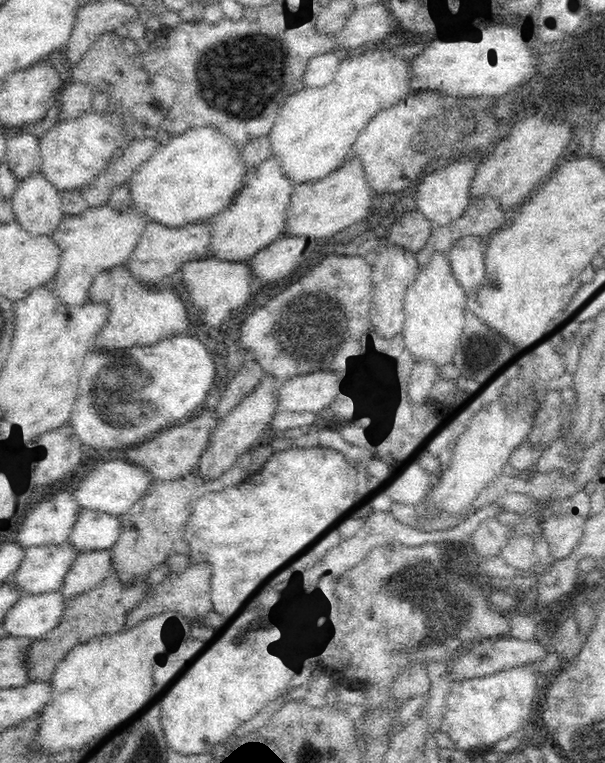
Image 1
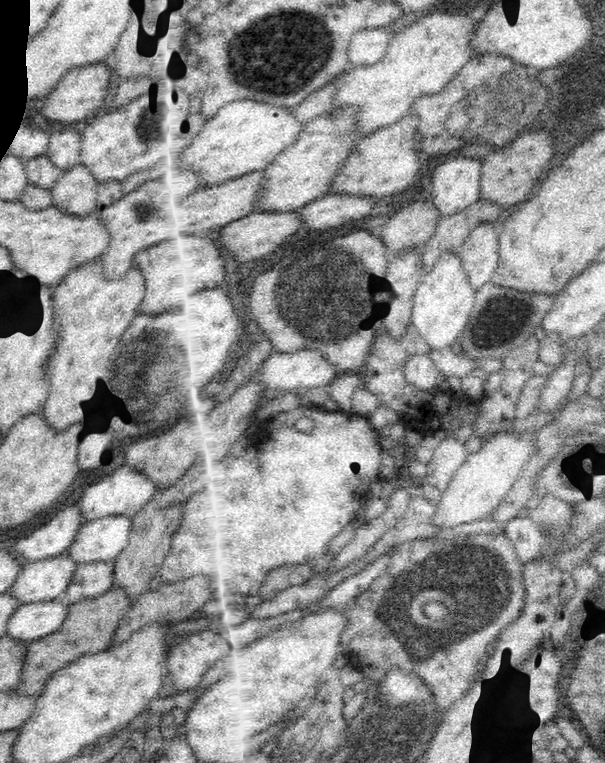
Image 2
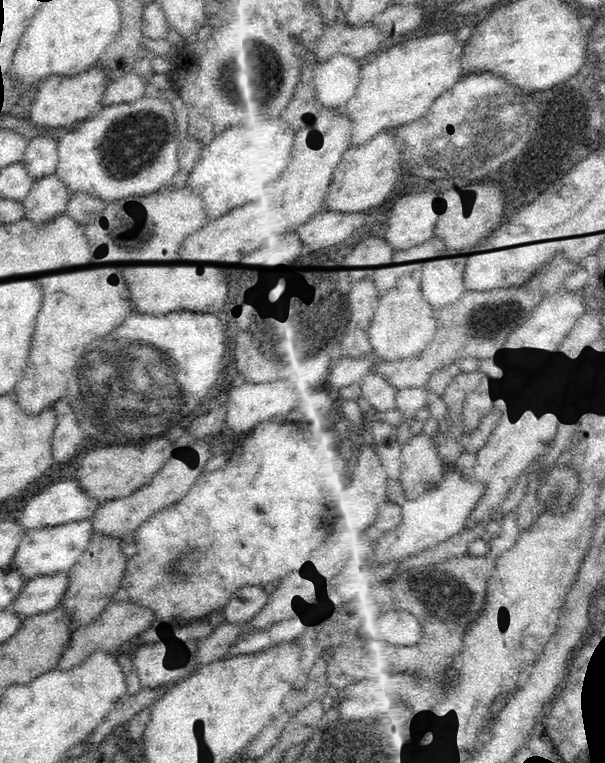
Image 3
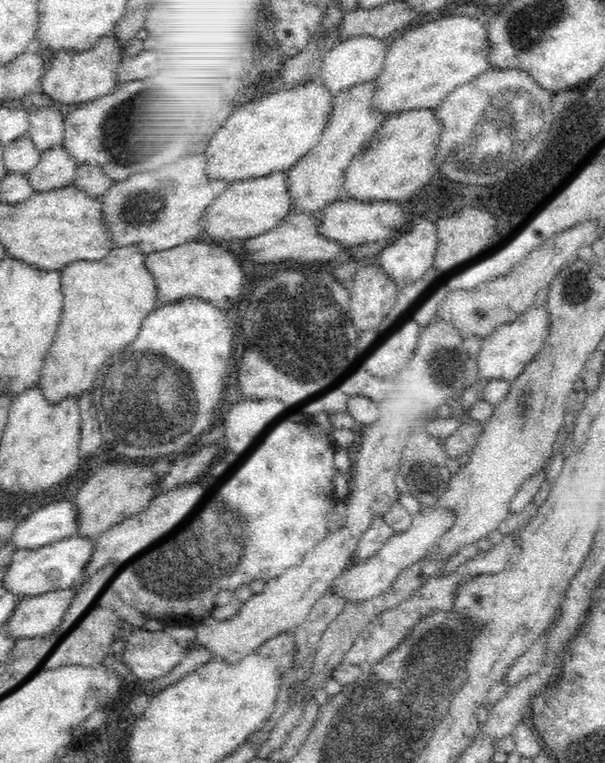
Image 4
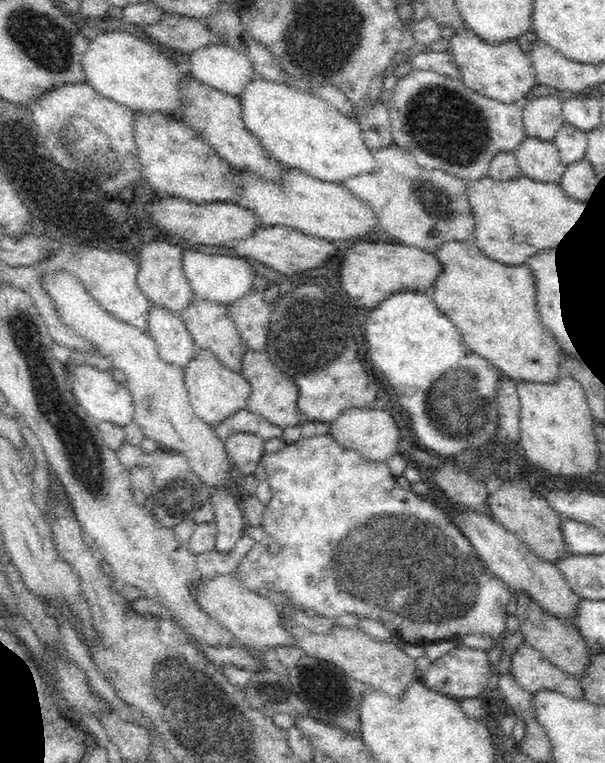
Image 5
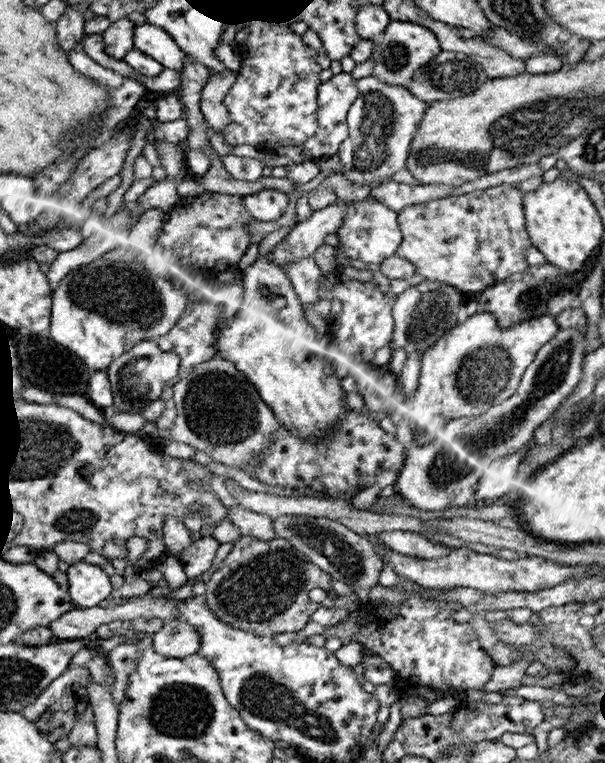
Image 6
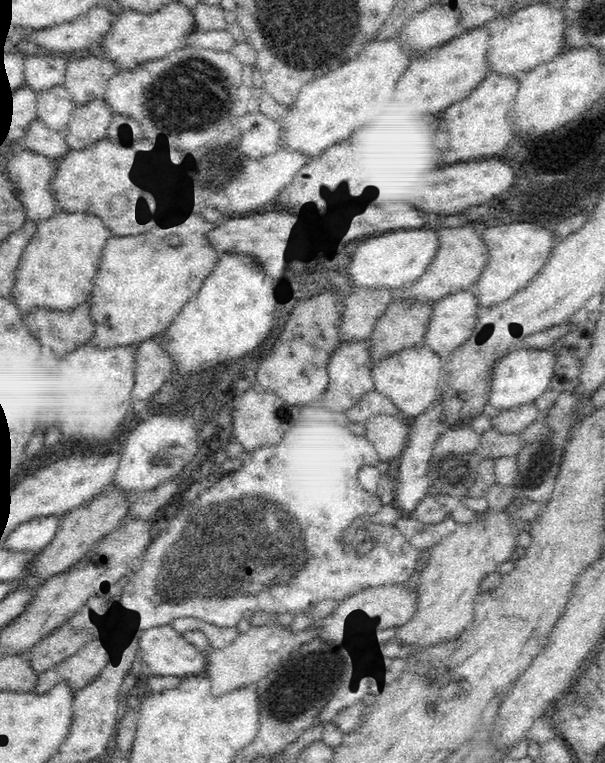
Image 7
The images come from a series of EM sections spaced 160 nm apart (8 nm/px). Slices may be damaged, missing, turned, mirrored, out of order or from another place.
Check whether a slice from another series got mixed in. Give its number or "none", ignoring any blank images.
6

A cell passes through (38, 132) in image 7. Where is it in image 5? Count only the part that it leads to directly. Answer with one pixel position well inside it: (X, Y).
(578, 182)

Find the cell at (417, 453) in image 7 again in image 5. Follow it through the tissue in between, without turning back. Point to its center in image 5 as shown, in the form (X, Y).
(230, 524)

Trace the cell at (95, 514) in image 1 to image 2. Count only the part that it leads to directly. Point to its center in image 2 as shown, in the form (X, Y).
(103, 539)

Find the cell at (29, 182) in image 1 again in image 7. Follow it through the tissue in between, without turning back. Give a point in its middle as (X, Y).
(88, 126)

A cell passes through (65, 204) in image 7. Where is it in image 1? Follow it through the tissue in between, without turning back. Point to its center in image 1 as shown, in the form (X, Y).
(3, 257)

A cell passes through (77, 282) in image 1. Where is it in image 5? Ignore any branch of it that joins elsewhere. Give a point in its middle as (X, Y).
(420, 207)

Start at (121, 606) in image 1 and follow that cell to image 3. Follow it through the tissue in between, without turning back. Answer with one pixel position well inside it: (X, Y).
(39, 646)

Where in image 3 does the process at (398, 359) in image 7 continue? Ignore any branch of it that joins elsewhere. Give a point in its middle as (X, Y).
(404, 322)

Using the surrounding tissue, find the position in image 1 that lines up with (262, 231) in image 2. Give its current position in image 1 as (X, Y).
(238, 271)

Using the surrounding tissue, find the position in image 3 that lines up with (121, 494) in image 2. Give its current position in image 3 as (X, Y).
(88, 494)

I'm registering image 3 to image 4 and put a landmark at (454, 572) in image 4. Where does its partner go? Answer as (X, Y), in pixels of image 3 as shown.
(456, 576)

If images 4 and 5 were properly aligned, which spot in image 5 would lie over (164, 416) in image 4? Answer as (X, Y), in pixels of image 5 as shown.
(448, 416)

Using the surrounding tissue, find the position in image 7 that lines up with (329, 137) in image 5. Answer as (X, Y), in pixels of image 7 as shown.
(301, 117)

